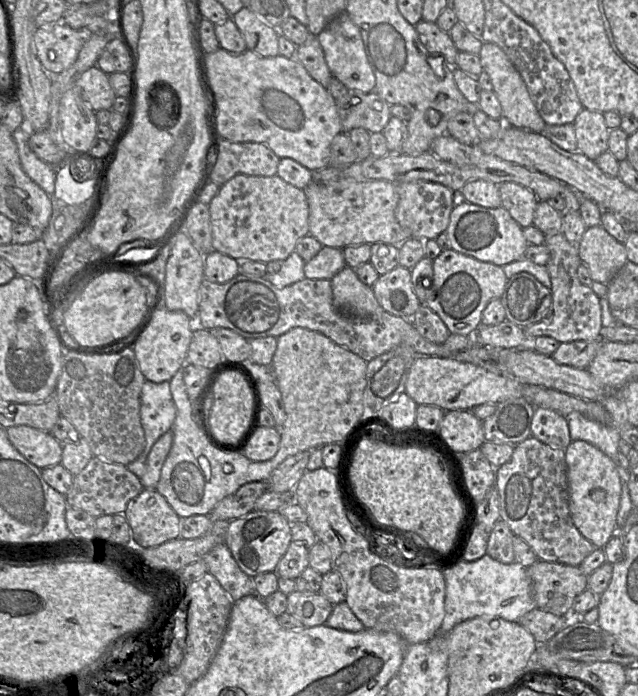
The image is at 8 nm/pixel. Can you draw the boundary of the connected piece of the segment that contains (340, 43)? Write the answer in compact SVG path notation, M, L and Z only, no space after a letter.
M344 11L334 17L317 35L317 39L332 76L341 81L349 90L359 90L363 93L375 90L376 78L368 61L360 30L347 12Z

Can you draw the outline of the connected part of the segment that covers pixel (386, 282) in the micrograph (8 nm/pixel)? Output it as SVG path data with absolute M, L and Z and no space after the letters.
M400 265L379 276L372 290L384 311L403 319L411 320L421 306L413 290L411 270Z

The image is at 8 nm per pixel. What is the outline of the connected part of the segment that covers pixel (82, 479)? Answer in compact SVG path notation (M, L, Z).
M93 456L86 467L74 476L72 486L64 496L68 506L81 509L97 518L124 514L128 502L134 499L143 489L140 479L130 472L126 466Z

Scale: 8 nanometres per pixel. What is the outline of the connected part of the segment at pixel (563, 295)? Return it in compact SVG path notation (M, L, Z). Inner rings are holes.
M562 231L546 234L544 245L550 251L550 259L546 268L551 280L554 315L551 323L540 321L525 327L526 336L532 340L540 336L548 336L559 343L599 340L602 328L600 298L590 287L583 285L577 277L577 269L581 264L577 245L570 243Z

